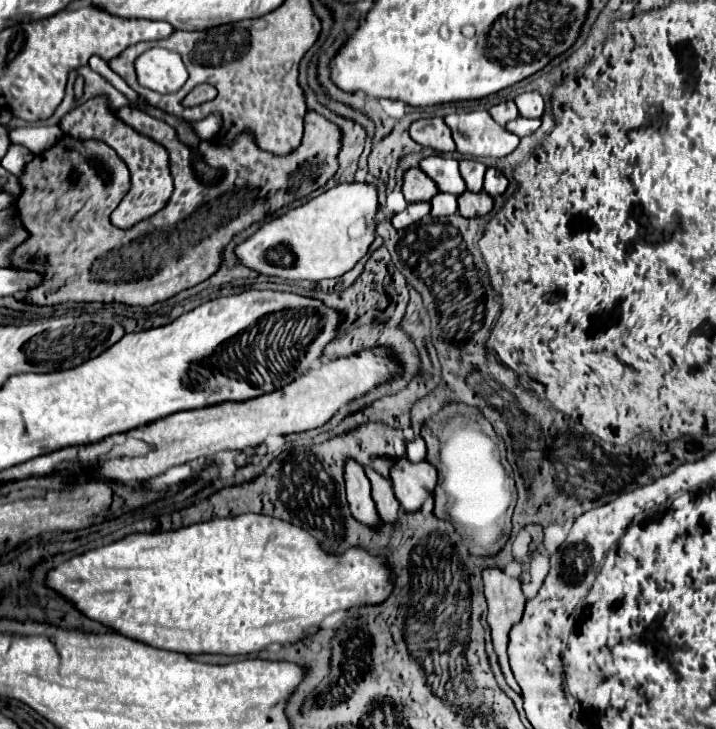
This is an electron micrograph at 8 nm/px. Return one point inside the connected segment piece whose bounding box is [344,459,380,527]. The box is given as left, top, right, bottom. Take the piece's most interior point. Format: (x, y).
(357, 485)

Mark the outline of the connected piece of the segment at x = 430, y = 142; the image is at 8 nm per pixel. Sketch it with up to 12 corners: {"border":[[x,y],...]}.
{"border":[[442,117],[414,121],[410,137],[438,153],[456,149]]}

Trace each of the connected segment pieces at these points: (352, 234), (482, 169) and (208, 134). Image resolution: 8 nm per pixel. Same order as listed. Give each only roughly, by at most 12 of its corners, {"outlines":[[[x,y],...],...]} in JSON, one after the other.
{"outlines":[[[338,185],[264,223],[236,259],[266,277],[348,273],[376,187]],[[472,159],[458,161],[466,189],[482,191],[486,165]],[[213,113],[191,124],[203,141],[220,130],[222,118]]]}

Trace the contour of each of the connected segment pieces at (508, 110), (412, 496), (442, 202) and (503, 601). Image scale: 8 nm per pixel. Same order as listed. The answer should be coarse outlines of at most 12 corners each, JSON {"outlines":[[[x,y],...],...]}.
{"outlines":[[[514,101],[490,107],[496,123],[520,117]],[[400,457],[390,481],[402,509],[416,511],[436,487],[436,467]],[[452,193],[432,197],[430,215],[448,217],[458,209]],[[482,571],[488,623],[502,673],[516,693],[506,655],[508,631],[522,617],[520,577]]]}

